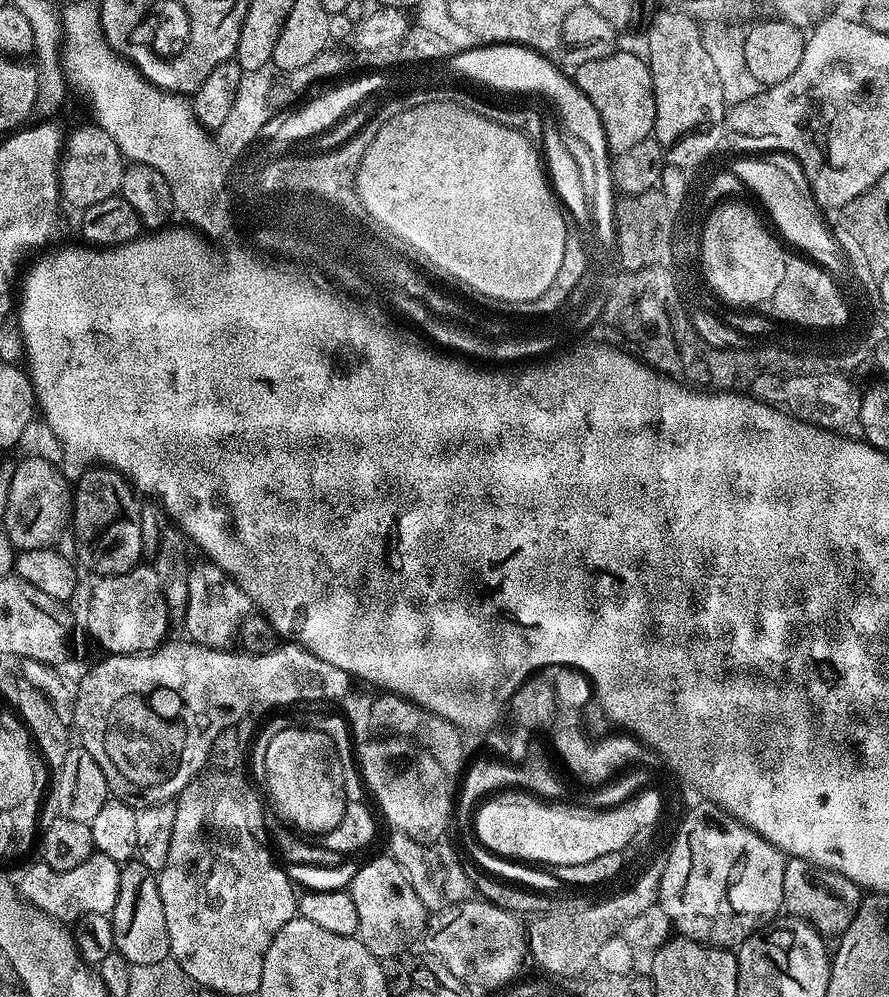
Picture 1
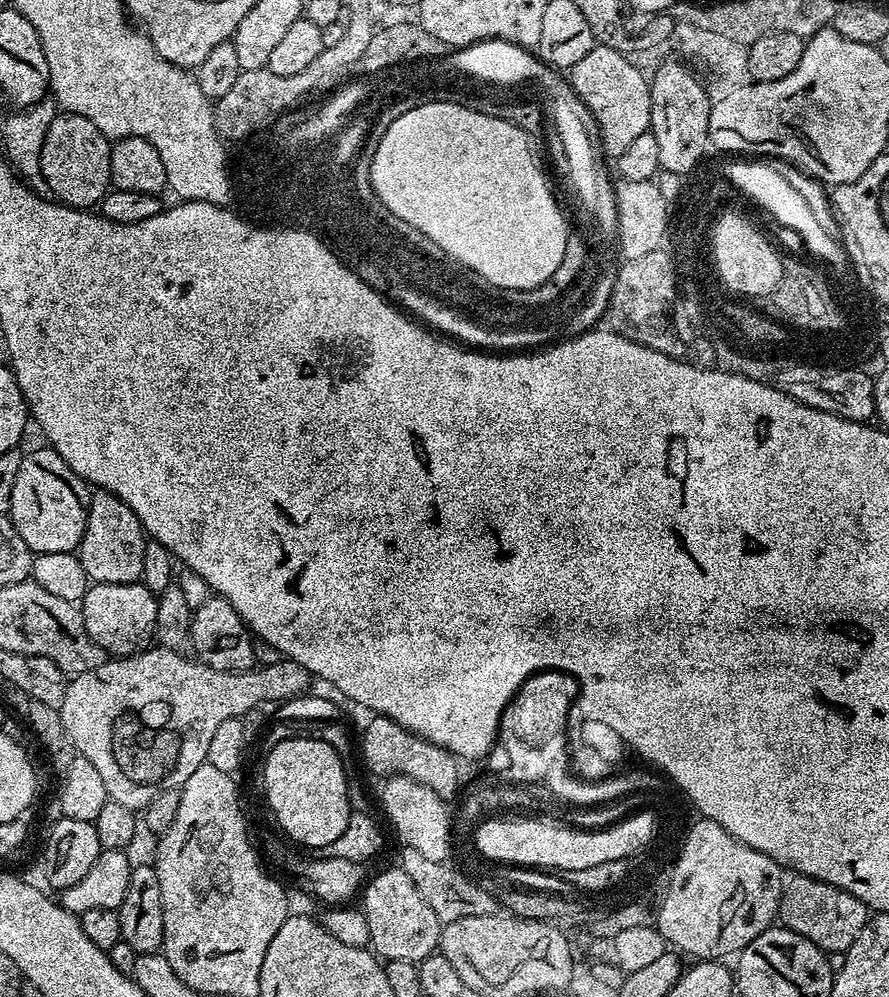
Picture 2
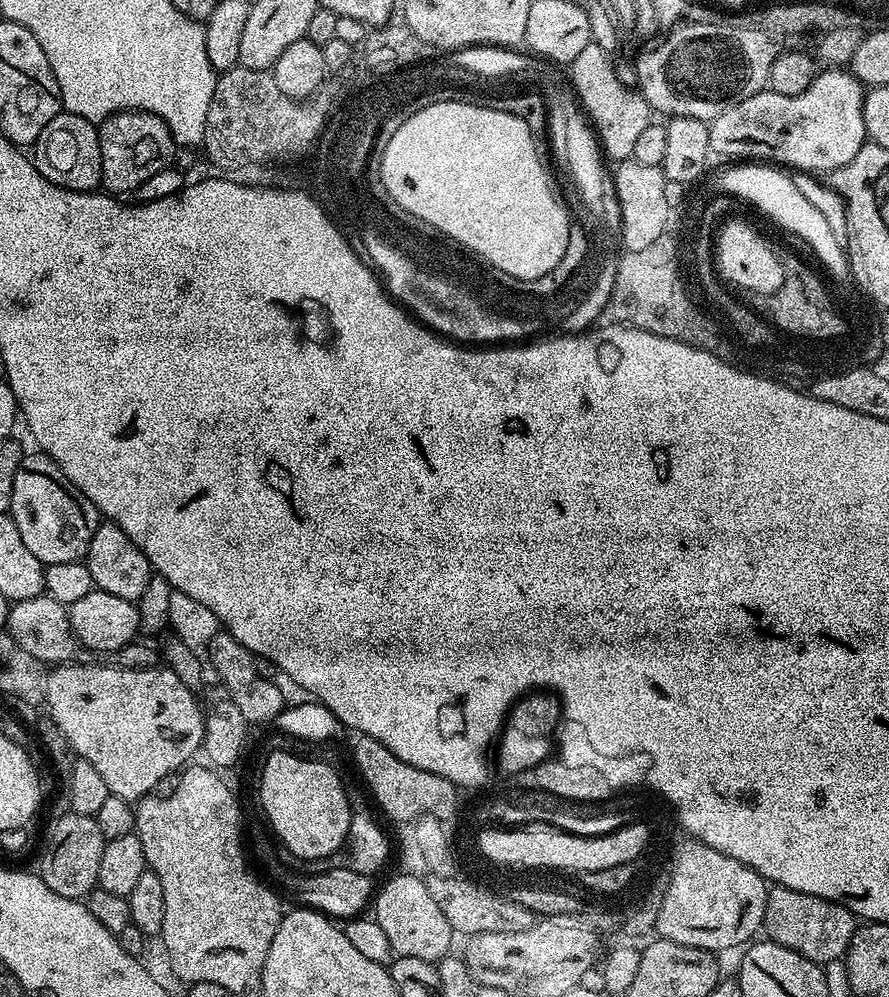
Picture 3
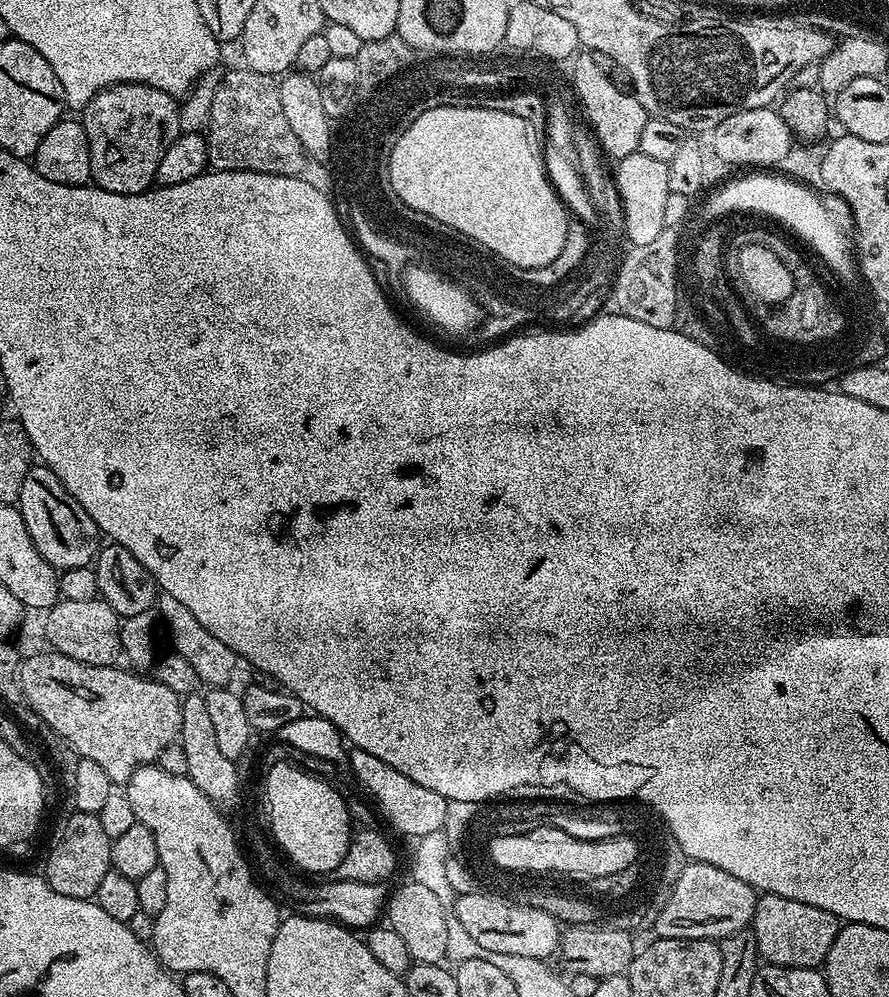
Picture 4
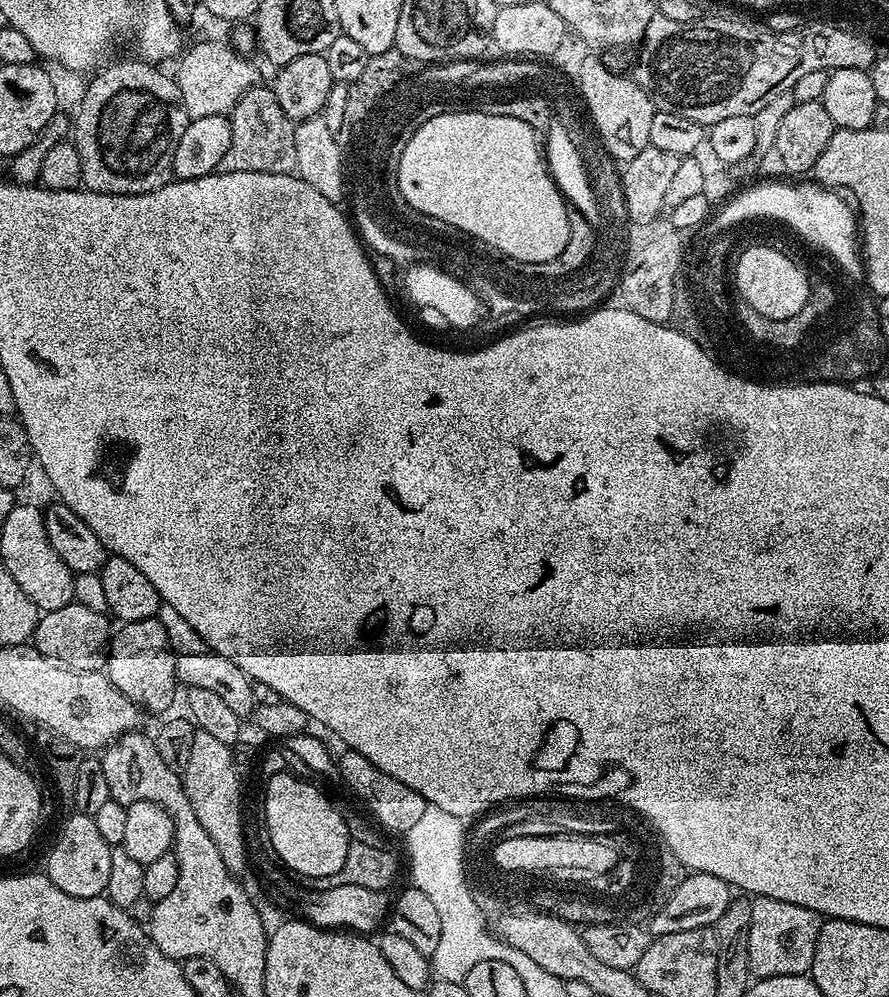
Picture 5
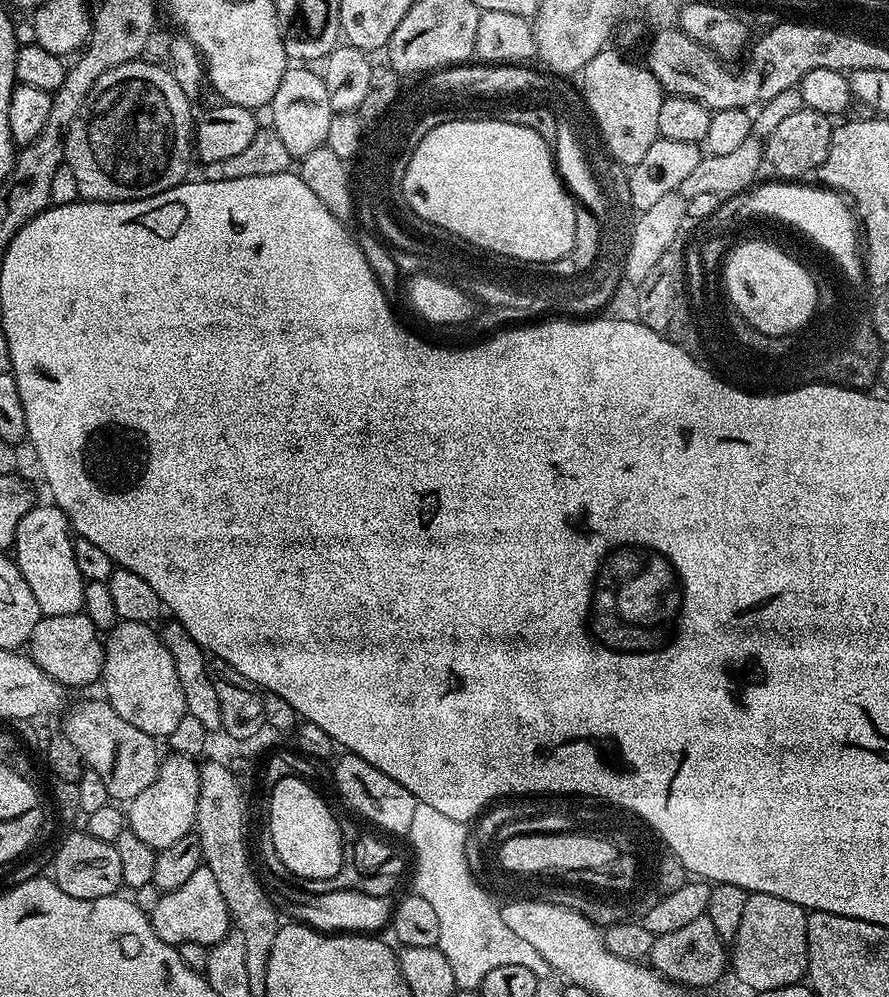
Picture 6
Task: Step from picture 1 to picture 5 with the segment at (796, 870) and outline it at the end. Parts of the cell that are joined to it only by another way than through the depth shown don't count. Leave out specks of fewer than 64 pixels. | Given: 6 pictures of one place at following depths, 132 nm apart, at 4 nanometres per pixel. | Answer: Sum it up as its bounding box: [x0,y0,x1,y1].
[749,896,822,980]

